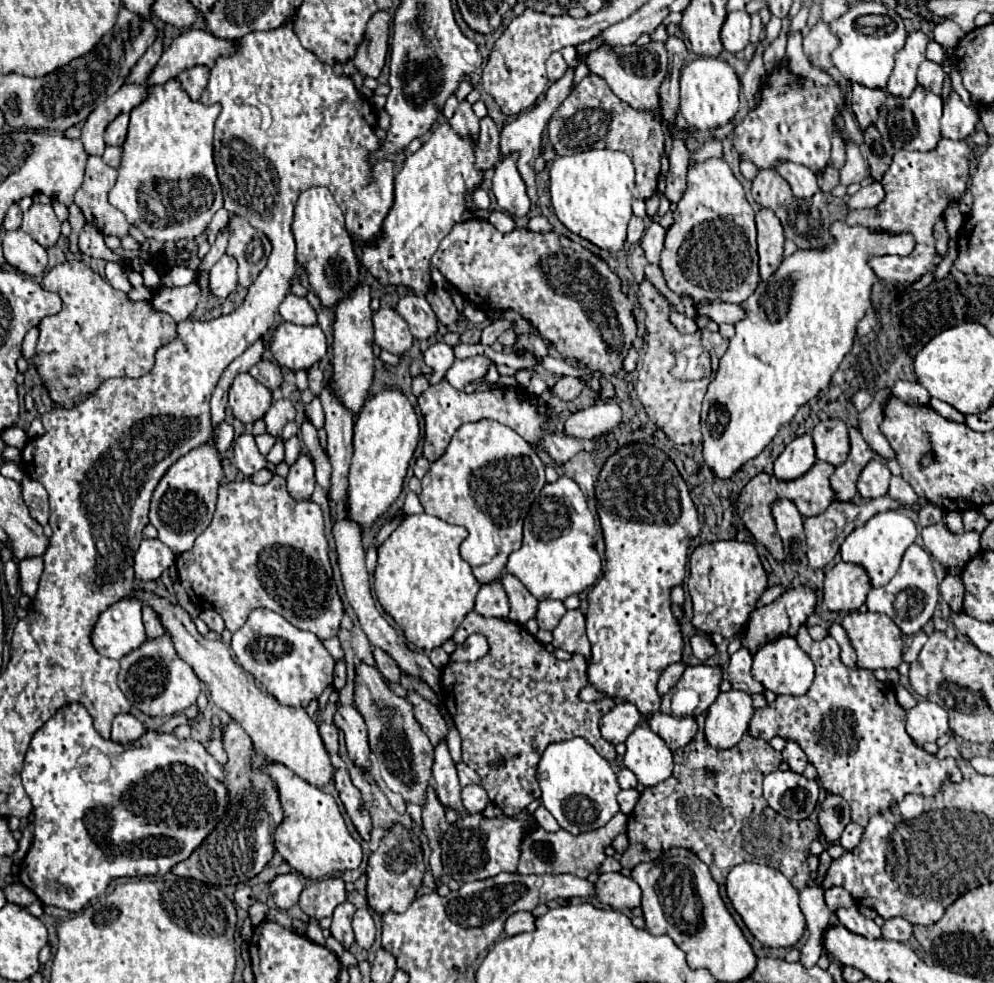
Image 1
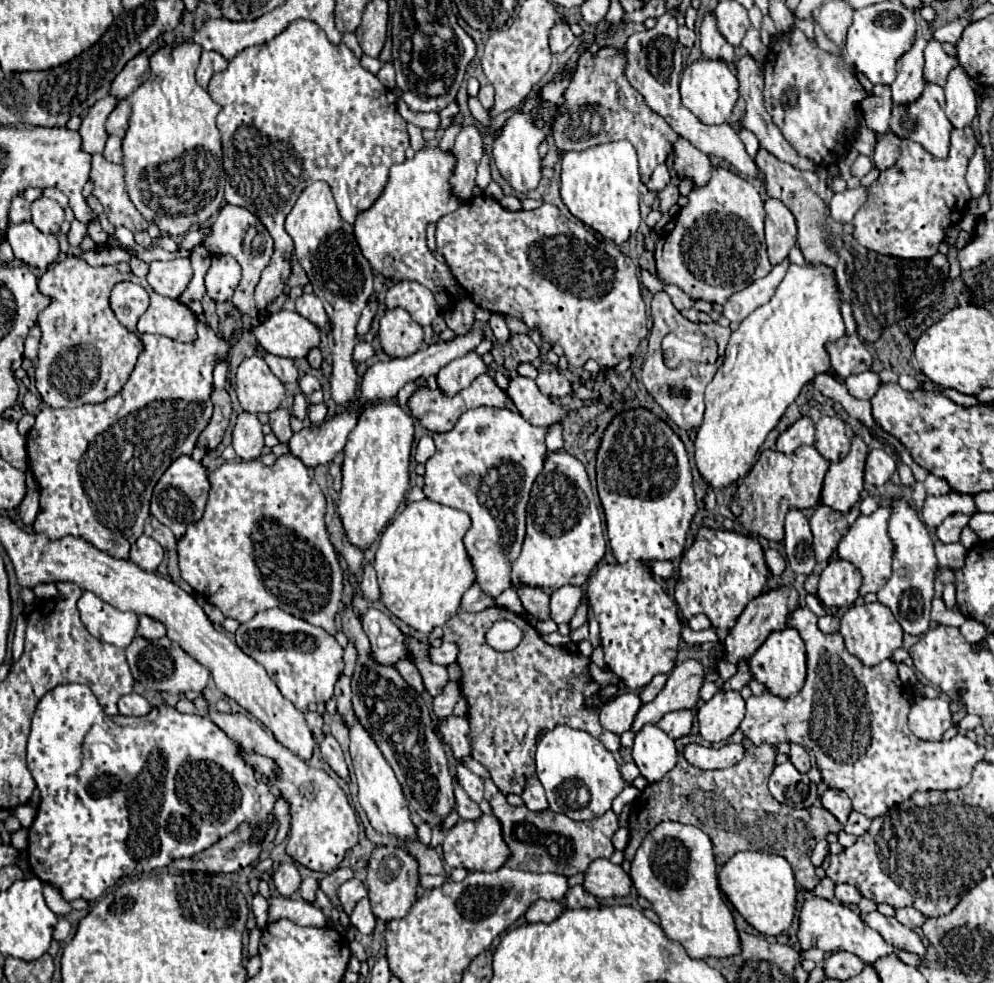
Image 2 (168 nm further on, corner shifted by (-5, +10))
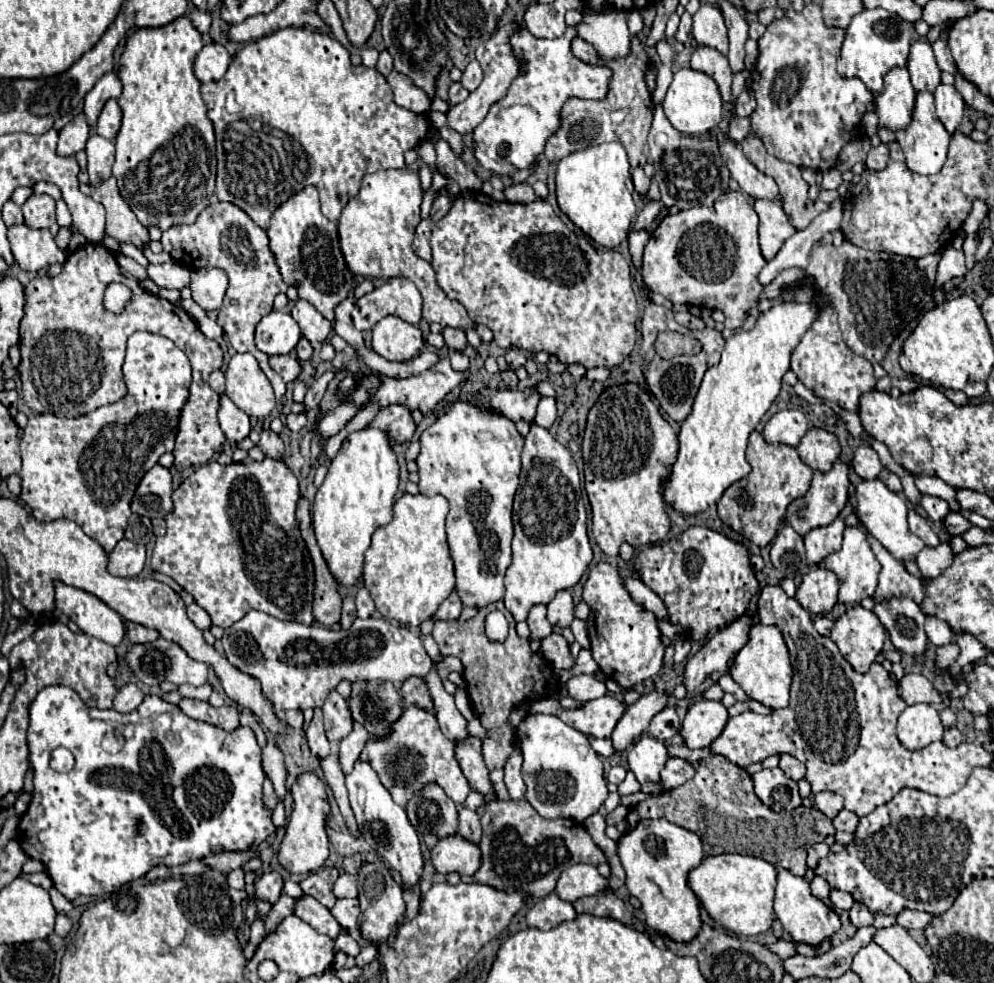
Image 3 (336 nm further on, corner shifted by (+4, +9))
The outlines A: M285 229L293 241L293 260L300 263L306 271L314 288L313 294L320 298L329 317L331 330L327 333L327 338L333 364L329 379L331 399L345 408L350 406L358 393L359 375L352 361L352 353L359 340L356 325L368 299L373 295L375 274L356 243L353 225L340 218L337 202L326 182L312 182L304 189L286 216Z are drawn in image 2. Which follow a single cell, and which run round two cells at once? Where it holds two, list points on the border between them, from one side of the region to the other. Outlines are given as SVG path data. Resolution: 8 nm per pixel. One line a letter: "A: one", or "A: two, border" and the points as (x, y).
A: one

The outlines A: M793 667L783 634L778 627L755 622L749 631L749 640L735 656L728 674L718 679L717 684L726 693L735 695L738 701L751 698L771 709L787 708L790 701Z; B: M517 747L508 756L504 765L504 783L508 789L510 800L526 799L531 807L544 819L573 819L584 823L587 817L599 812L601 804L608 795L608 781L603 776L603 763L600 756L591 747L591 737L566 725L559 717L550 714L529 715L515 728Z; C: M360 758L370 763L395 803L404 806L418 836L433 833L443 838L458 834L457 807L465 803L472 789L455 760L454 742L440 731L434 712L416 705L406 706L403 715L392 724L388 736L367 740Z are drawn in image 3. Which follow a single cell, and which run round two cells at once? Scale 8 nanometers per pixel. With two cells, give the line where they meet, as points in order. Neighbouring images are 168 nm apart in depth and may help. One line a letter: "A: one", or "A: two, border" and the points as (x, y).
A: two, border (728, 674), (739, 685), (748, 696)
B: two, border (518, 748), (522, 758), (520, 771), (526, 787), (524, 797)
C: two, border (405, 806), (416, 793), (431, 781), (434, 781), (457, 806)

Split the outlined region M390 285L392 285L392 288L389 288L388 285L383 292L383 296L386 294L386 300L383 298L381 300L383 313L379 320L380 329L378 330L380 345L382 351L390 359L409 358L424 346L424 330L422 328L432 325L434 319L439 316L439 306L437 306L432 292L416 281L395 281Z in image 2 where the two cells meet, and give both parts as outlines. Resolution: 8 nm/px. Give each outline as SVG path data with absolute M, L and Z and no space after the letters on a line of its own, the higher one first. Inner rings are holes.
M411 280L395 281L390 285L392 288L388 285L383 292L383 296L386 294L386 300L381 300L383 310L400 307L420 326L432 325L440 311L435 296L426 286Z
M403 308L383 310L378 337L382 351L390 359L409 358L424 346L424 330Z

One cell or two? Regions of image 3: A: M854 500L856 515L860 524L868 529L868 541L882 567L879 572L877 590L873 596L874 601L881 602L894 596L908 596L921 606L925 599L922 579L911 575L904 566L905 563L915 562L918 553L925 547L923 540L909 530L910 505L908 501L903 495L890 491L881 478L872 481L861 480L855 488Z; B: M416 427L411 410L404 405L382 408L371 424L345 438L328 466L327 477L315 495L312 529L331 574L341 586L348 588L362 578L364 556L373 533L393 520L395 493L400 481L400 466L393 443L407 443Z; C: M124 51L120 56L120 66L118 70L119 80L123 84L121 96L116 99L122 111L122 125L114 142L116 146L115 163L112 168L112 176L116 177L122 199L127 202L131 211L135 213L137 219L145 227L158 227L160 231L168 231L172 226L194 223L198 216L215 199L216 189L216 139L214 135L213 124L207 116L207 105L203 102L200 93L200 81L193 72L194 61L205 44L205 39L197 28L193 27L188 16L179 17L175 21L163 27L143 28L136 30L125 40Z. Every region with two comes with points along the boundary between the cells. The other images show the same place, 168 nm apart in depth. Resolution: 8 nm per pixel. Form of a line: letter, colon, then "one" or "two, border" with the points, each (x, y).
A: two, border (868, 534), (886, 550), (903, 564)
B: two, border (370, 424), (381, 429), (393, 442)
C: one

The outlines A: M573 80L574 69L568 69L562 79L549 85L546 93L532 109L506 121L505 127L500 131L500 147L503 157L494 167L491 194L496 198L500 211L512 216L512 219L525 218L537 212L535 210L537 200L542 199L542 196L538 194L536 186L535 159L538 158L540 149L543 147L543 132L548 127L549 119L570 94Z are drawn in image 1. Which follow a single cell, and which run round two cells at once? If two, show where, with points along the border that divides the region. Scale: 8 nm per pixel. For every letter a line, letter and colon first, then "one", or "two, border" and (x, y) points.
A: two, border (503, 156), (514, 153), (516, 155), (516, 170), (524, 183), (531, 213)

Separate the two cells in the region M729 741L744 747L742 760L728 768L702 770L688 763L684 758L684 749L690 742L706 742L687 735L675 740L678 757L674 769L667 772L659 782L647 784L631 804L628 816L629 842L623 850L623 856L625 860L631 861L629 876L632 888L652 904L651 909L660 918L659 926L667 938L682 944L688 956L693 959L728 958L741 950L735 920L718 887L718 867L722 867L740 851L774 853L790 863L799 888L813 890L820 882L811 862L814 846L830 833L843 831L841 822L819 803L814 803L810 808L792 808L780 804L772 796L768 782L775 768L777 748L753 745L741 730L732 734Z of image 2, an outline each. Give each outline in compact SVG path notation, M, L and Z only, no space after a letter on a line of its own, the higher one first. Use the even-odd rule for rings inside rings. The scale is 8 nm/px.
M741 730L732 734L729 741L744 747L742 760L728 768L702 770L688 763L684 758L684 749L690 742L706 742L687 735L675 740L678 757L674 769L659 782L647 784L631 804L627 828L629 842L623 850L625 860L633 860L648 832L660 822L671 820L698 826L704 831L712 841L718 867L740 851L774 853L790 863L799 888L813 890L820 880L811 862L812 850L818 841L827 838L830 833L843 831L843 825L819 803L799 809L776 801L768 789L768 782L775 768L777 748L753 745Z
M660 822L640 843L629 872L632 888L652 904L664 934L682 944L690 958L728 958L740 952L735 920L718 887L719 869L712 841L698 826Z

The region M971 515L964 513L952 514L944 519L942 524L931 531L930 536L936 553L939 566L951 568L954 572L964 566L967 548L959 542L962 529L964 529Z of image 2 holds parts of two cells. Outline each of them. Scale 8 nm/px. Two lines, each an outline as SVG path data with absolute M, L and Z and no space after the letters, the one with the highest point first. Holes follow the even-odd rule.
M964 513L952 514L952 516L944 519L938 528L935 528L935 534L938 535L941 542L947 544L958 542L961 538L962 529L967 526L970 518L971 515Z
M931 531L930 536L939 566L951 568L953 572L964 566L967 548L964 548L961 542L958 541L950 544L941 542L935 531Z

